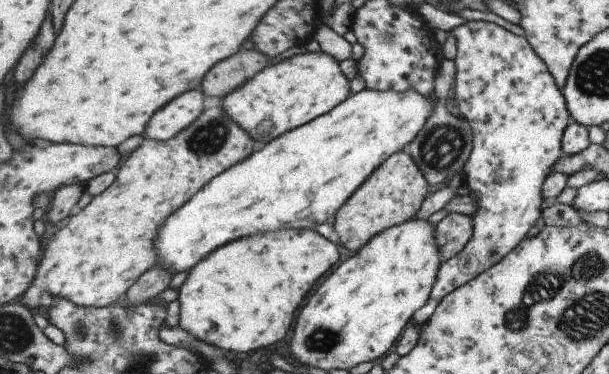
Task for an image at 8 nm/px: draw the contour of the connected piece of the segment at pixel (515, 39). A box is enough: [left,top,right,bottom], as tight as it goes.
[414,21,571,324]

